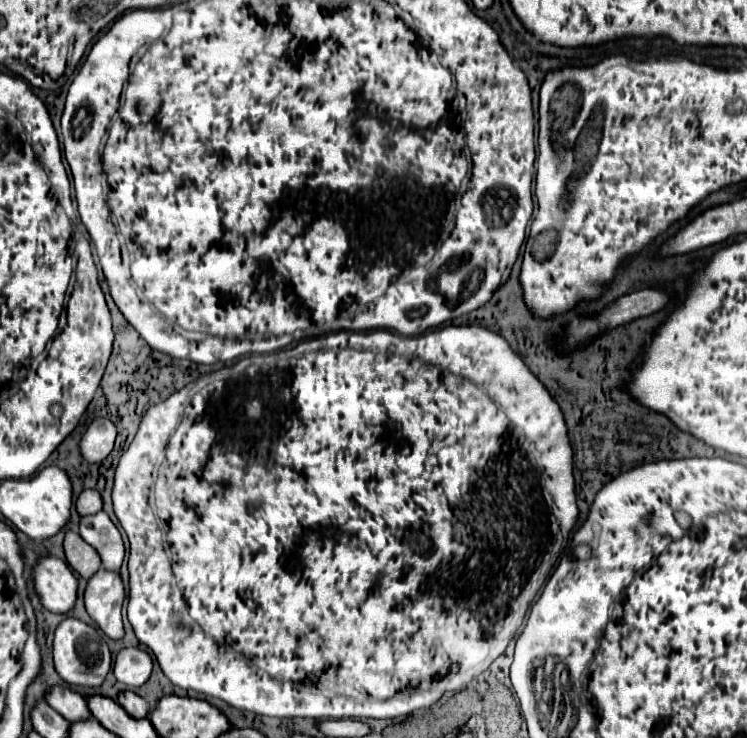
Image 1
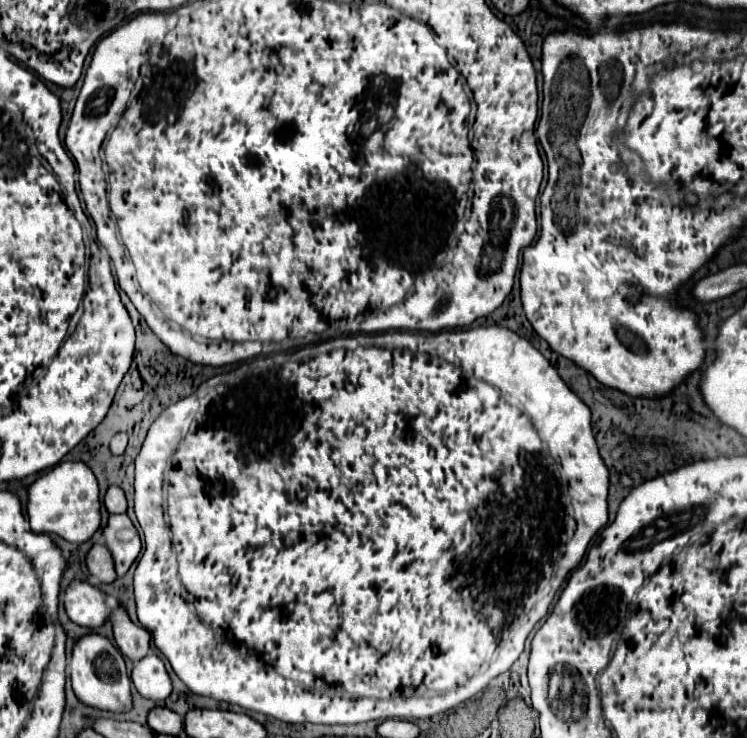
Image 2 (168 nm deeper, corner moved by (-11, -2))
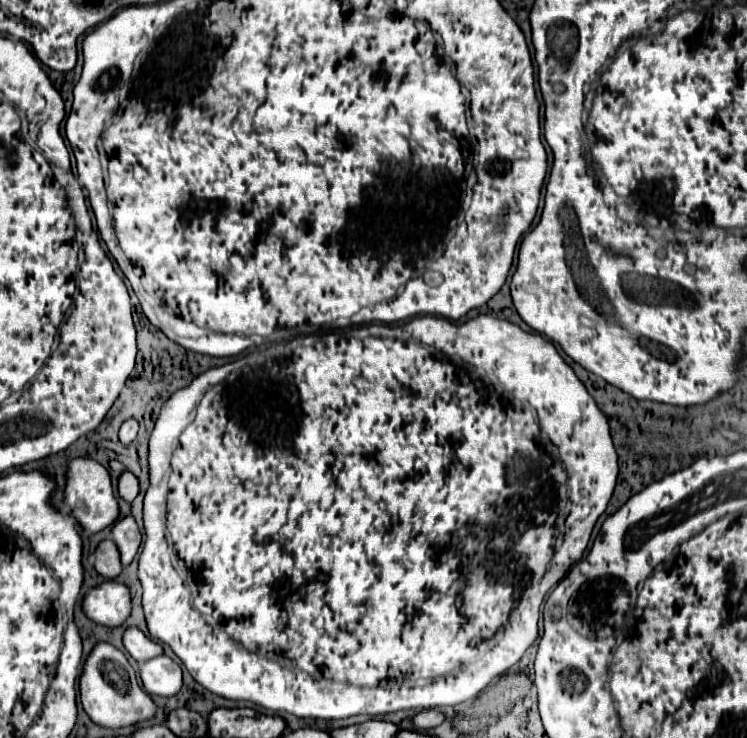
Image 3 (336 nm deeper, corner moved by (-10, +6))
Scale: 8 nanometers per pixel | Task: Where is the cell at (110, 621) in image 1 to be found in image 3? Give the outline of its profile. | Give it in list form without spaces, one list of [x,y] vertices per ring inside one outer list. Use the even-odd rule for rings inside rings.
[[[127,628],[123,634],[123,646],[125,650],[137,660],[145,662],[149,658],[155,658],[163,654],[163,648],[159,642],[153,642],[149,636],[145,636],[139,628]]]

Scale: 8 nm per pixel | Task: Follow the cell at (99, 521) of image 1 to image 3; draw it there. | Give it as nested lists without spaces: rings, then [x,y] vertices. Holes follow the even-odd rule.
[[[125,516],[121,520],[117,520],[113,526],[111,526],[111,536],[113,536],[113,542],[117,544],[119,552],[121,552],[121,562],[123,566],[131,564],[131,560],[135,558],[139,546],[141,546],[141,532],[133,520],[133,516]]]

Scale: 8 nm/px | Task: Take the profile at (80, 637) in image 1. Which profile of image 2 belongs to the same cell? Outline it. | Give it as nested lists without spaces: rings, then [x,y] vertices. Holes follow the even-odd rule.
[[[100,634],[82,636],[76,642],[70,658],[70,680],[78,700],[90,708],[114,714],[132,710],[132,682],[126,674],[124,656],[108,638]]]

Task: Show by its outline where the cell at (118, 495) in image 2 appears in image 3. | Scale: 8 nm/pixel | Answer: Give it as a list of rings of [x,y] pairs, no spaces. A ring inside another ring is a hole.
[[[123,472],[119,478],[119,484],[117,484],[117,492],[119,492],[119,498],[123,498],[125,502],[133,502],[135,496],[139,494],[137,478],[131,472]]]

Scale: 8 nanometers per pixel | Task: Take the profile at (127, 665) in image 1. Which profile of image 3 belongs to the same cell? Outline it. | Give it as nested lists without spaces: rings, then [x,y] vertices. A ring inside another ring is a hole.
[[[165,654],[157,656],[155,660],[143,662],[141,668],[139,668],[139,674],[141,674],[143,688],[149,694],[175,696],[181,690],[181,686],[183,686],[179,664],[175,664]]]

